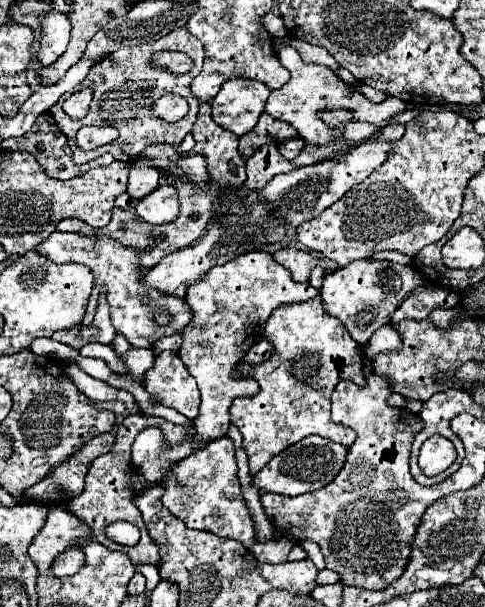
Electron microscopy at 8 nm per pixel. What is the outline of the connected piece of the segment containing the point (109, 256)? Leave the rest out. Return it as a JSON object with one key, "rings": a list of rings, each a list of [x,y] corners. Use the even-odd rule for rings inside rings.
{"rings":[[[53,232],[45,242],[37,244],[37,248],[33,248],[33,252],[57,262],[57,264],[69,264],[69,262],[77,262],[77,264],[85,264],[87,268],[91,268],[93,276],[95,276],[95,284],[93,284],[93,294],[89,298],[89,306],[83,318],[83,324],[91,324],[93,316],[97,312],[97,296],[101,290],[105,290],[107,294],[107,302],[111,306],[111,322],[115,326],[115,330],[119,334],[123,334],[129,344],[137,346],[137,348],[153,348],[153,342],[157,342],[163,336],[171,336],[171,334],[179,334],[189,322],[191,322],[191,310],[185,304],[185,300],[181,298],[169,298],[159,294],[155,288],[147,288],[141,286],[141,272],[139,272],[139,260],[137,260],[137,252],[117,244],[117,240],[109,238],[109,236],[99,236],[99,238],[87,238],[87,236],[77,236],[77,234],[63,234],[63,232]],[[159,310],[167,310],[171,316],[171,322],[167,326],[157,326],[155,324],[155,314]]]}

